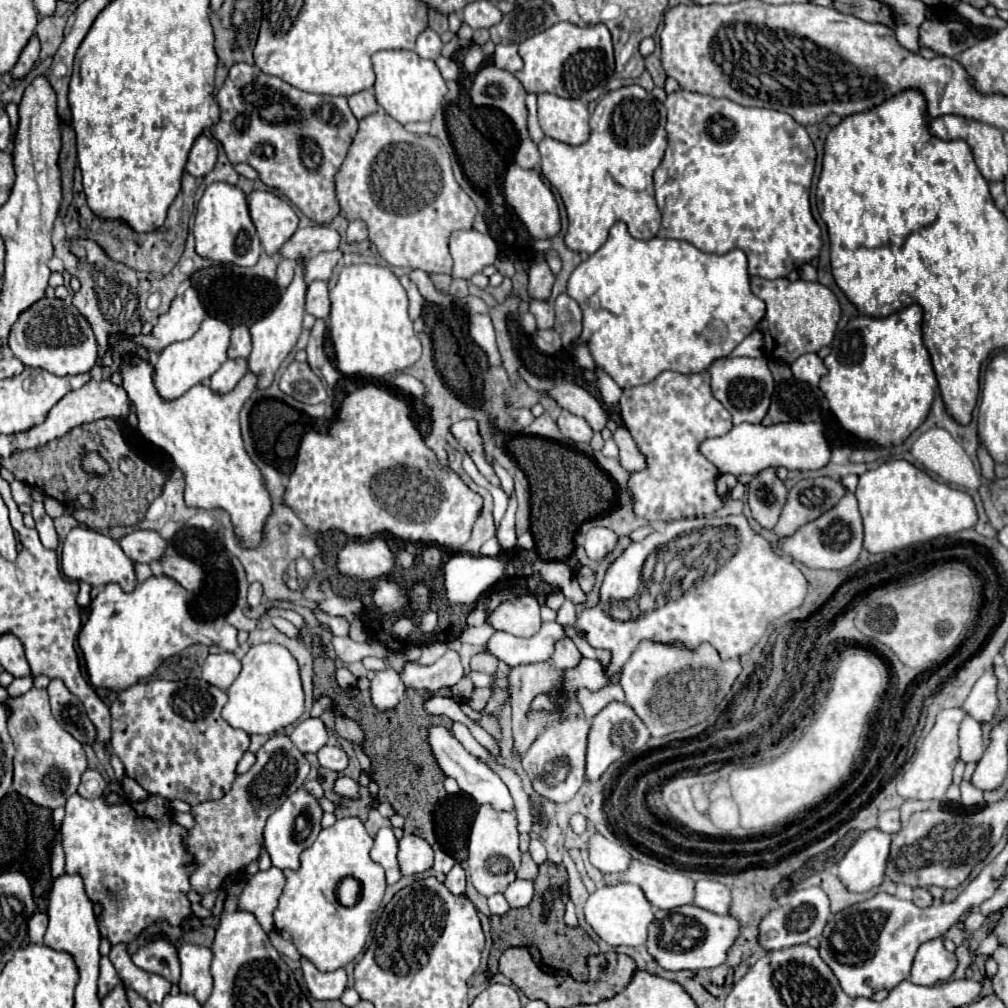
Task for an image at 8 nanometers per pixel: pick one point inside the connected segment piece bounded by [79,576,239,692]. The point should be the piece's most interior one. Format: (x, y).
(126, 637)

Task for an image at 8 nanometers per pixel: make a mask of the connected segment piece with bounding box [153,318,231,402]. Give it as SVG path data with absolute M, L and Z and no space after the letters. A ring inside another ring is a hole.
M207 318L201 322L199 330L183 342L173 342L163 350L159 356L157 364L153 366L153 384L159 392L159 396L167 402L177 400L183 396L189 388L195 384L201 384L205 378L209 378L213 372L219 370L219 366L227 360L227 348L229 348L229 332L231 328L217 320L217 318Z

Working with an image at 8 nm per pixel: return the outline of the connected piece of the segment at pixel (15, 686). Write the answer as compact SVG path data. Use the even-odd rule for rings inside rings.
M23 676L23 678L15 678L15 680L9 684L7 692L9 692L11 696L17 696L17 694L25 694L25 692L31 690L31 688L33 688L33 678L31 678L31 676Z

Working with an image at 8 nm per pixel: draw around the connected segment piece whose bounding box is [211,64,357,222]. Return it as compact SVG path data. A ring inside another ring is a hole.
M235 64L229 70L229 76L221 88L223 92L221 90L217 92L217 102L219 108L223 108L223 118L219 118L219 122L211 126L211 134L223 144L229 162L231 164L245 162L253 166L259 172L259 178L269 188L275 188L283 196L287 196L313 222L331 222L339 214L339 206L333 190L333 174L339 170L347 154L349 142L357 132L357 118L351 114L347 106L347 98L303 92L295 86L289 86L281 78L265 74L257 70L257 66L249 66L249 64ZM311 152L321 154L321 162L317 168L307 168L303 164L303 156Z

